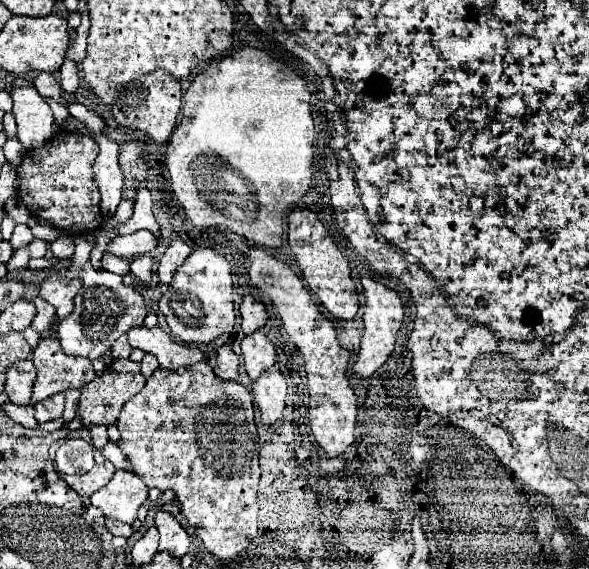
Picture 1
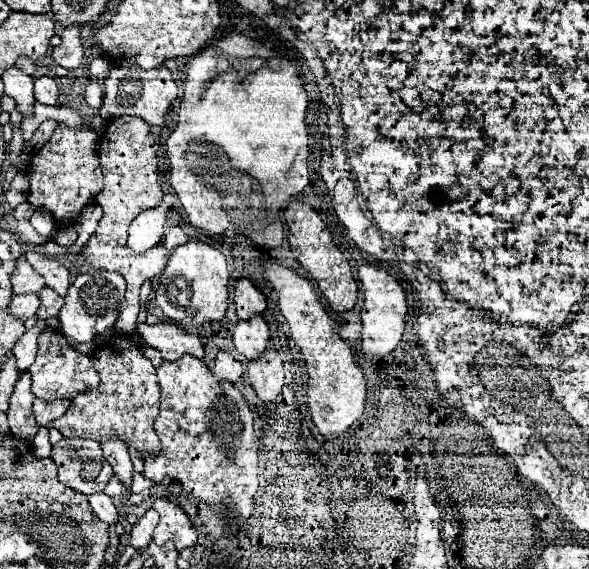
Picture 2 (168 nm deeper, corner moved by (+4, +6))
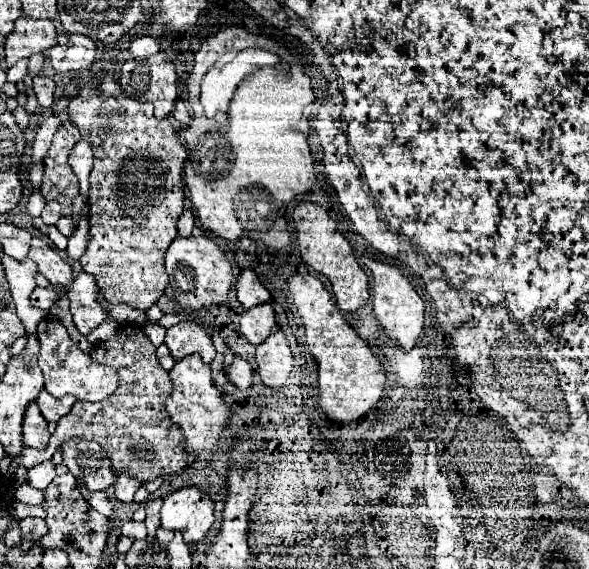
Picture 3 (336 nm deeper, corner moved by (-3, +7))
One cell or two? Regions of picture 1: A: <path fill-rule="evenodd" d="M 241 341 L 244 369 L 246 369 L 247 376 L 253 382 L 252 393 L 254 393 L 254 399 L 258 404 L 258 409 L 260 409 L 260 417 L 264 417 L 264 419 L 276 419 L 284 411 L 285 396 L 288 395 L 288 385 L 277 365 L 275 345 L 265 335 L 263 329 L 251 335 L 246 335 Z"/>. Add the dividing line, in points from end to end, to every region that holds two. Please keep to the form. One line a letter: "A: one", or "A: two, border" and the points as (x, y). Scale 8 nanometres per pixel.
A: two, border (276, 364), (272, 364), (253, 382)

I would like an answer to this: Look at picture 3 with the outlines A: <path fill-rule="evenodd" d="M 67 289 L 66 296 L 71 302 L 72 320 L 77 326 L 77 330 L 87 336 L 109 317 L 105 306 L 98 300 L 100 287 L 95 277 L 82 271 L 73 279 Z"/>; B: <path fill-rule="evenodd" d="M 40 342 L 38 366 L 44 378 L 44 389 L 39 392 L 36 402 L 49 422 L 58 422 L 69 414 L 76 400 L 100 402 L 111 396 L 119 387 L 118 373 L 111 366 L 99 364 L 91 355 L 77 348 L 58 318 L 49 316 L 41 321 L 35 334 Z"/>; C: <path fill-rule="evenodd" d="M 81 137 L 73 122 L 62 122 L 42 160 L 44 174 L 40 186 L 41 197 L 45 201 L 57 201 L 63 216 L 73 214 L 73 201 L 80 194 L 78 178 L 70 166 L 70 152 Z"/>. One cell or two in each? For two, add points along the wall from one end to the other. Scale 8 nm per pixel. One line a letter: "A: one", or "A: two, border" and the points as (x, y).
A: one
B: two, border (44, 389), (54, 397), (62, 397), (69, 394), (76, 399)
C: one

